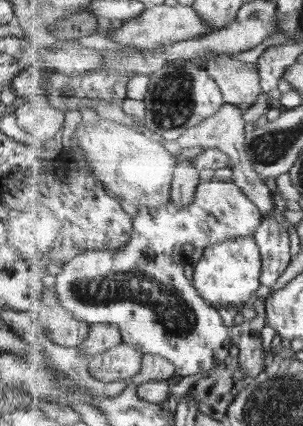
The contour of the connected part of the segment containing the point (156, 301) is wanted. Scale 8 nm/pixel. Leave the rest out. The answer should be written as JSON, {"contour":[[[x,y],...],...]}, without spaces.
{"contour":[[[209,181],[208,183],[200,183],[195,194],[195,201],[192,206],[188,208],[176,208],[171,202],[169,205],[163,206],[162,208],[147,208],[142,211],[144,215],[144,225],[142,229],[136,226],[136,231],[132,239],[125,246],[118,249],[112,250],[90,250],[80,255],[75,256],[70,262],[64,266],[59,266],[54,270],[53,276],[50,279],[50,303],[54,306],[57,311],[57,315],[63,321],[68,320],[80,320],[86,321],[86,323],[116,323],[123,332],[123,341],[133,345],[134,348],[140,350],[143,354],[156,354],[166,359],[169,359],[174,365],[176,365],[177,375],[188,377],[188,375],[196,375],[196,373],[202,373],[202,371],[208,371],[213,369],[230,355],[230,347],[232,343],[237,343],[232,338],[232,328],[224,325],[224,319],[220,317],[220,313],[216,310],[208,300],[202,298],[198,294],[198,290],[193,283],[190,283],[184,275],[184,257],[182,255],[182,245],[189,243],[193,248],[199,248],[204,250],[208,246],[229,240],[230,238],[239,238],[246,236],[254,236],[257,232],[258,226],[262,223],[263,214],[260,209],[242,192],[240,187],[235,185],[236,183],[216,183],[216,181]]]}

